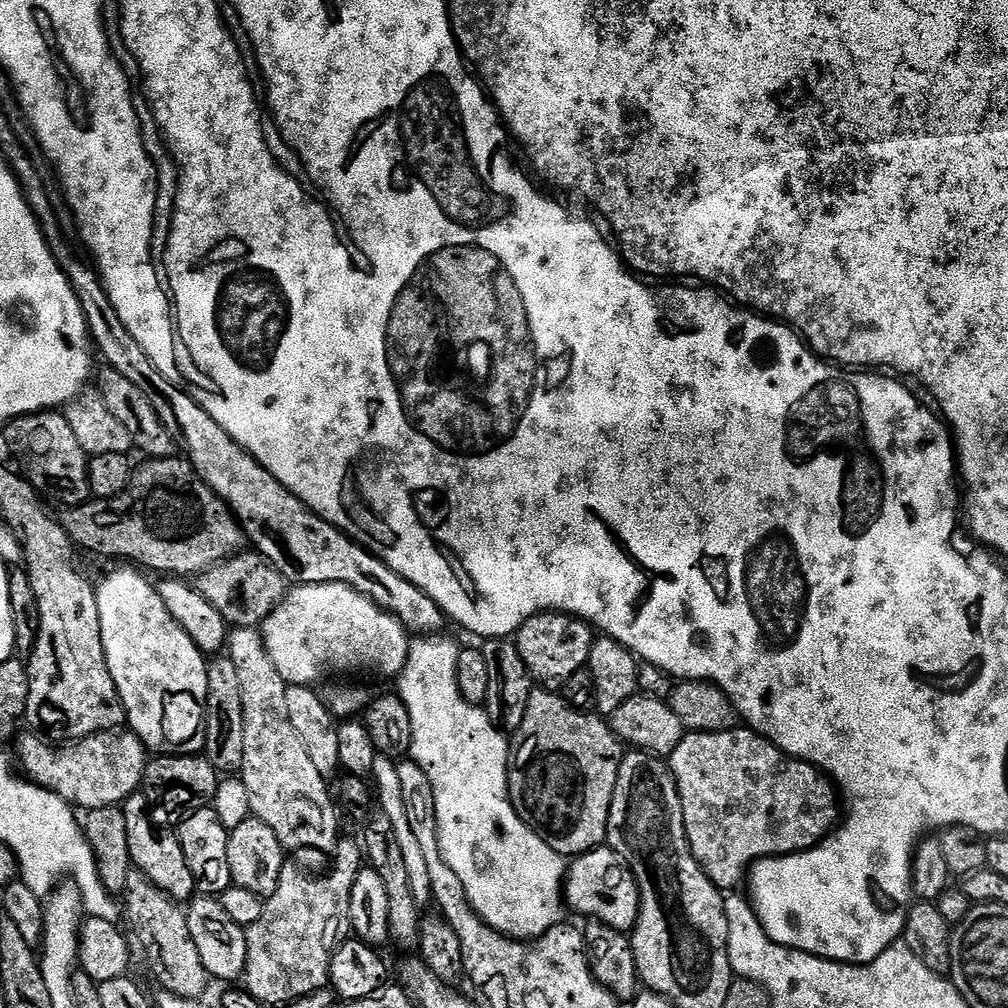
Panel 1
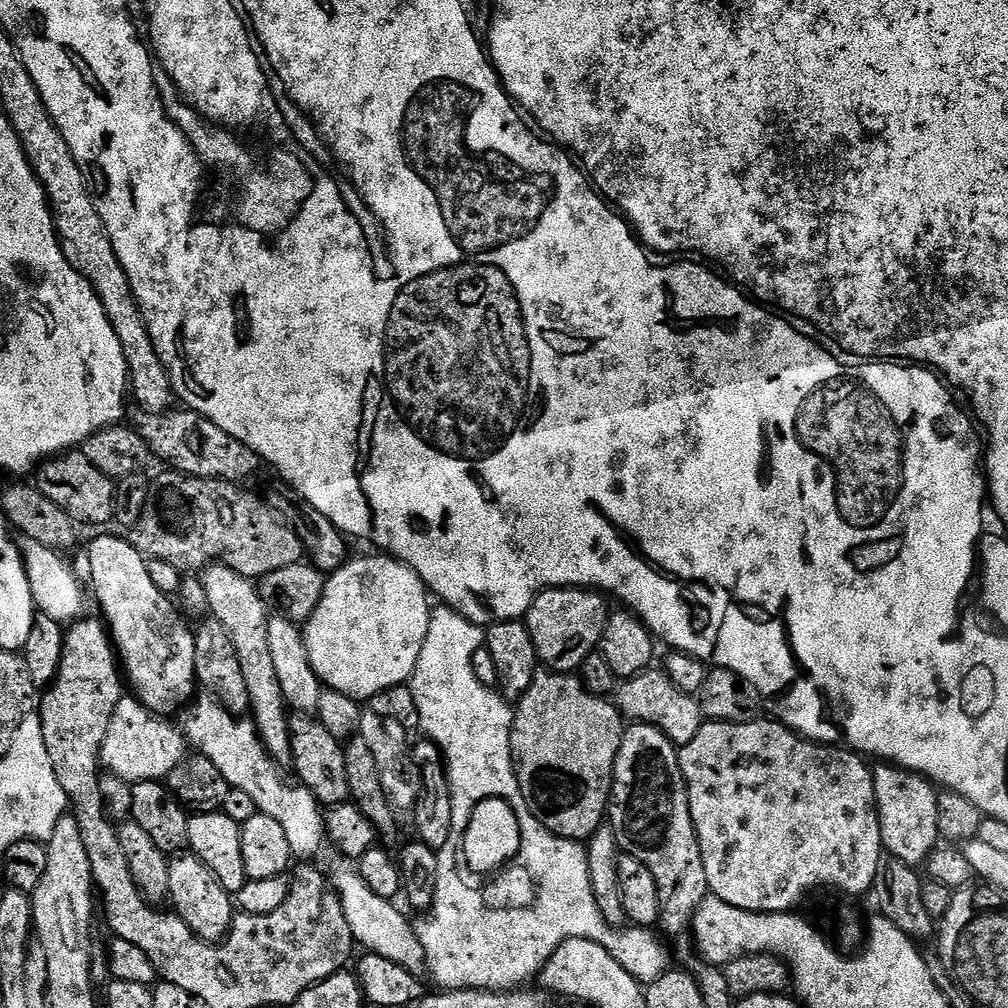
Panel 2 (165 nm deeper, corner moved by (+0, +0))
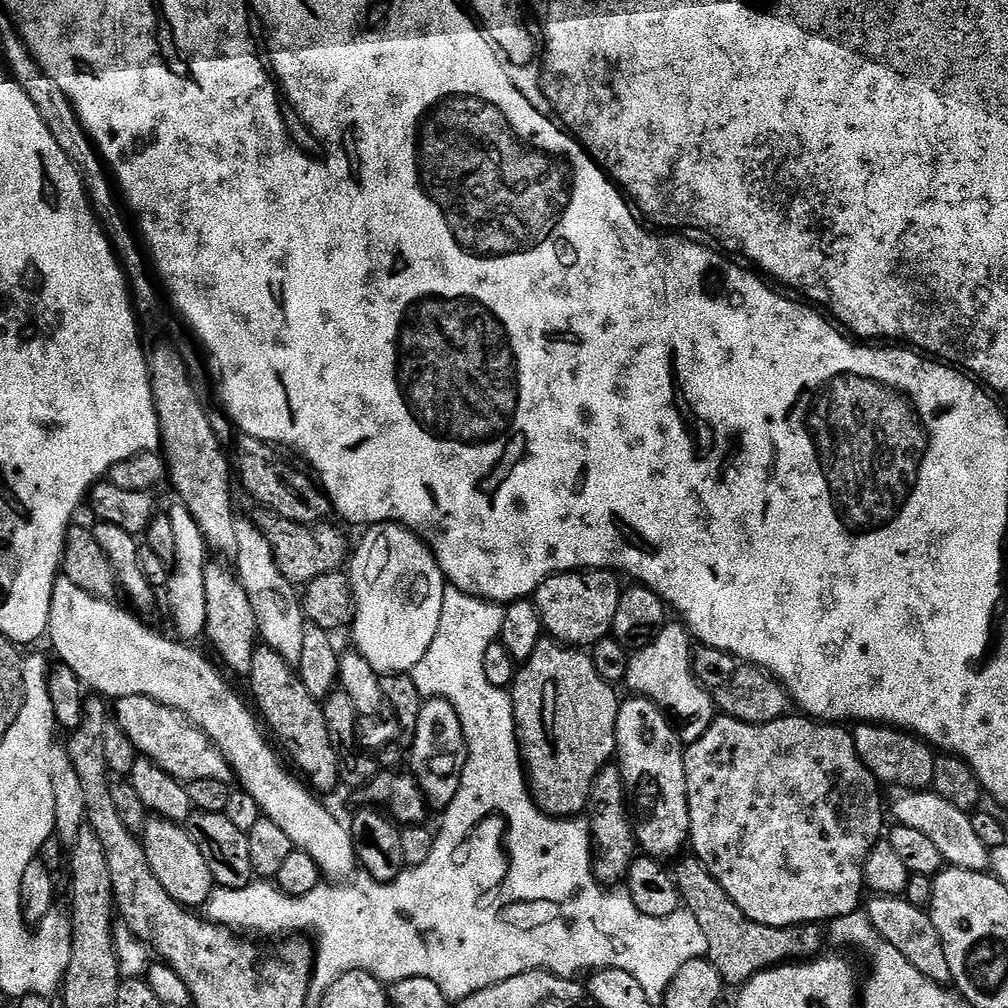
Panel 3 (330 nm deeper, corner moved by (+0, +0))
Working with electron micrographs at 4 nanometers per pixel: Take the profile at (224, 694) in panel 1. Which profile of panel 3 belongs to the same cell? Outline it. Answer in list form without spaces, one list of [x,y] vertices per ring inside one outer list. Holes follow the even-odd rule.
[[[216,562],[206,566],[206,626],[204,636],[212,643],[216,651],[215,659],[225,664],[240,678],[247,677],[250,662],[258,647],[258,622],[254,618],[254,606],[250,606],[250,598],[246,598],[246,590],[242,590],[240,578],[231,567],[223,568]]]

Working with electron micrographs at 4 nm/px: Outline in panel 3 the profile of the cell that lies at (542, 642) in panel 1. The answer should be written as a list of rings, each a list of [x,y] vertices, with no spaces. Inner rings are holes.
[[[589,568],[578,572],[559,572],[536,587],[534,603],[544,623],[544,631],[551,639],[581,650],[591,649],[594,642],[609,635],[614,626],[614,614],[618,611],[618,598],[622,591],[621,577],[607,568]]]

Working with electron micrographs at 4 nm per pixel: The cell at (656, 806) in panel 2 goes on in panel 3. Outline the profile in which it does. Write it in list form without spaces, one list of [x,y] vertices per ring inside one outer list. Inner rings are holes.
[[[638,695],[628,699],[632,700],[621,699],[618,710],[615,759],[628,795],[637,845],[647,855],[668,862],[671,856],[679,857],[690,840],[690,810],[684,769],[686,748],[672,721],[657,704]]]

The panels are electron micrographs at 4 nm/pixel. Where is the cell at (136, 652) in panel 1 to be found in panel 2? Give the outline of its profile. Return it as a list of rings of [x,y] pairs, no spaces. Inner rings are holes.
[[[100,536],[88,548],[88,572],[92,575],[92,588],[96,591],[96,600],[104,611],[106,627],[114,637],[114,648],[118,653],[119,663],[126,673],[127,683],[128,680],[132,683],[131,691],[154,713],[172,714],[168,712],[174,711],[175,708],[183,709],[193,699],[192,691],[198,688],[194,662],[196,634],[191,627],[188,629],[187,622],[183,620],[185,617],[178,608],[176,613],[173,601],[165,596],[162,590],[158,590],[158,586],[154,586],[146,557],[133,546],[131,539]]]

